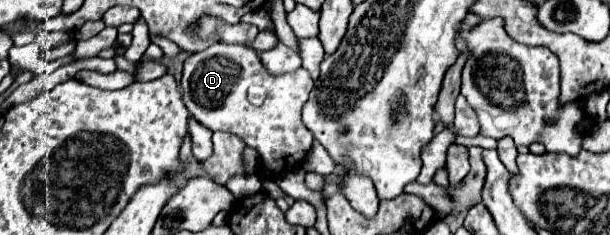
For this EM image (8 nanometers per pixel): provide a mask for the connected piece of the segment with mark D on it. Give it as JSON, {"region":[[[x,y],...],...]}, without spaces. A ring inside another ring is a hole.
{"region":[[[210,45],[200,53],[192,53],[184,61],[182,75],[182,101],[198,123],[208,127],[210,131],[226,131],[240,137],[248,147],[254,147],[260,153],[262,175],[278,177],[282,171],[296,169],[302,165],[306,153],[312,147],[312,135],[304,129],[302,123],[302,107],[308,101],[308,95],[314,87],[306,69],[296,69],[290,75],[270,75],[258,59],[258,53],[246,45]]]}

